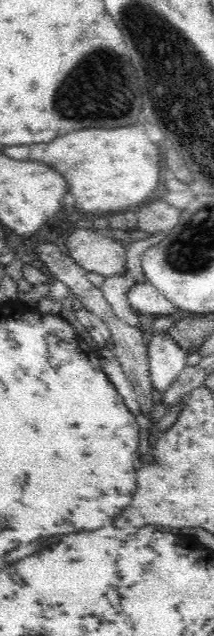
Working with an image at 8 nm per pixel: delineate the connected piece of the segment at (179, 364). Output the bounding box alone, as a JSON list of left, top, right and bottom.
[147,331,187,391]

